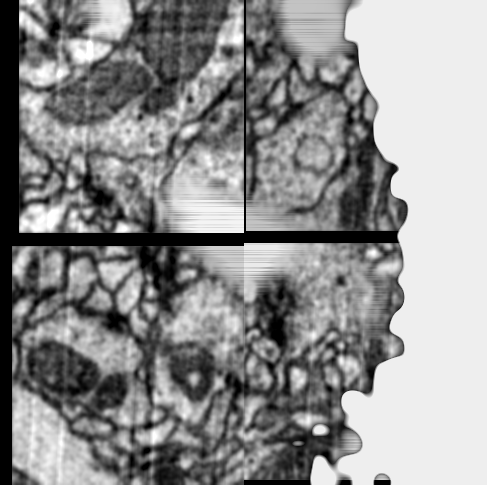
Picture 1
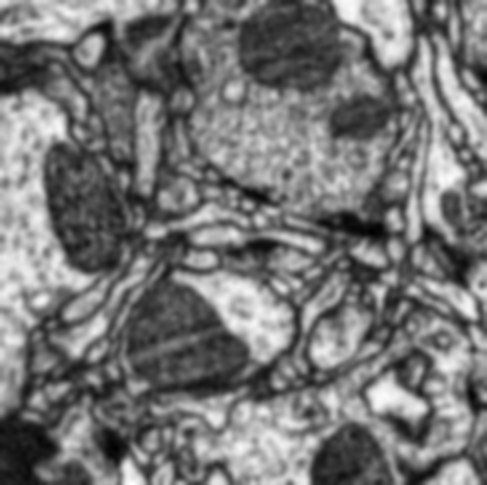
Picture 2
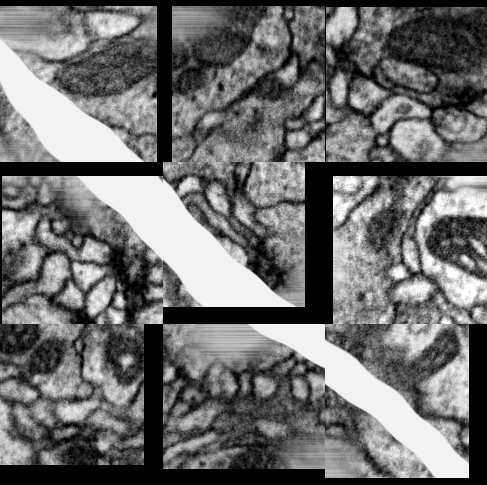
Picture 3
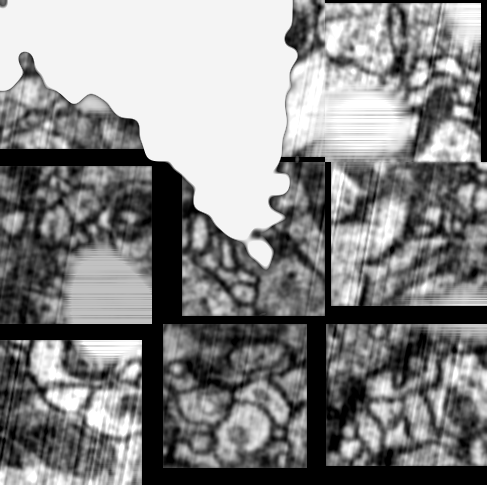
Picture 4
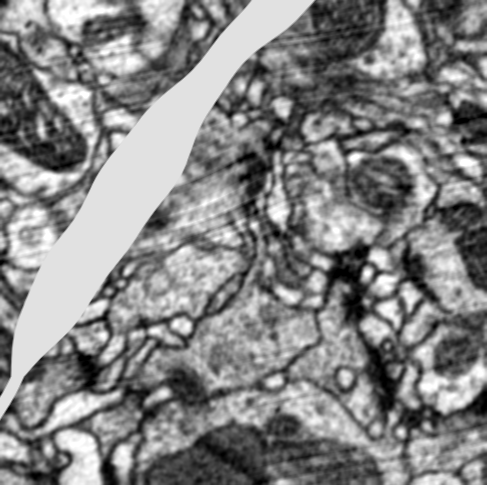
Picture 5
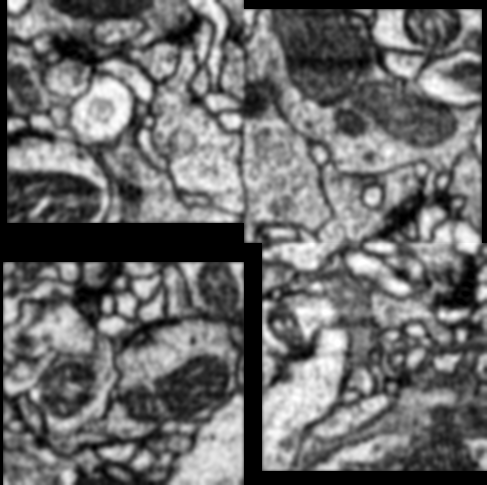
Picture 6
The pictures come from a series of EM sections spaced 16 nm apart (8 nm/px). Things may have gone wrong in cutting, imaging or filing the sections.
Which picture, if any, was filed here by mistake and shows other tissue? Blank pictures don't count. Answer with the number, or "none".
2

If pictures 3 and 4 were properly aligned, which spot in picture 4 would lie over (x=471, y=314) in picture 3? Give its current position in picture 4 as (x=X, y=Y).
(x=25, y=113)

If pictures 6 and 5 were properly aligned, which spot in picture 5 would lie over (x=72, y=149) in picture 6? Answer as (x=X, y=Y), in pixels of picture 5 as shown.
(x=32, y=190)

